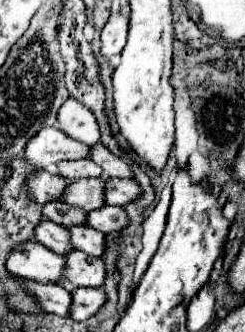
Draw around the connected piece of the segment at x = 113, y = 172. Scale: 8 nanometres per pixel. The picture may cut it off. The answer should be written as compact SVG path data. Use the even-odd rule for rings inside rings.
M101 143L93 145L91 161L95 161L103 169L103 175L109 175L109 177L133 177L131 167L121 157L107 151ZM125 169L129 169L129 171L125 171Z

